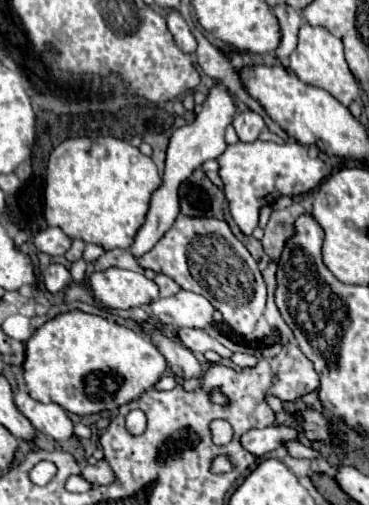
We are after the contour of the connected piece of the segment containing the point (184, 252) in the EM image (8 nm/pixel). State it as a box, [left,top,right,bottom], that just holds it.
[140,215,266,335]

